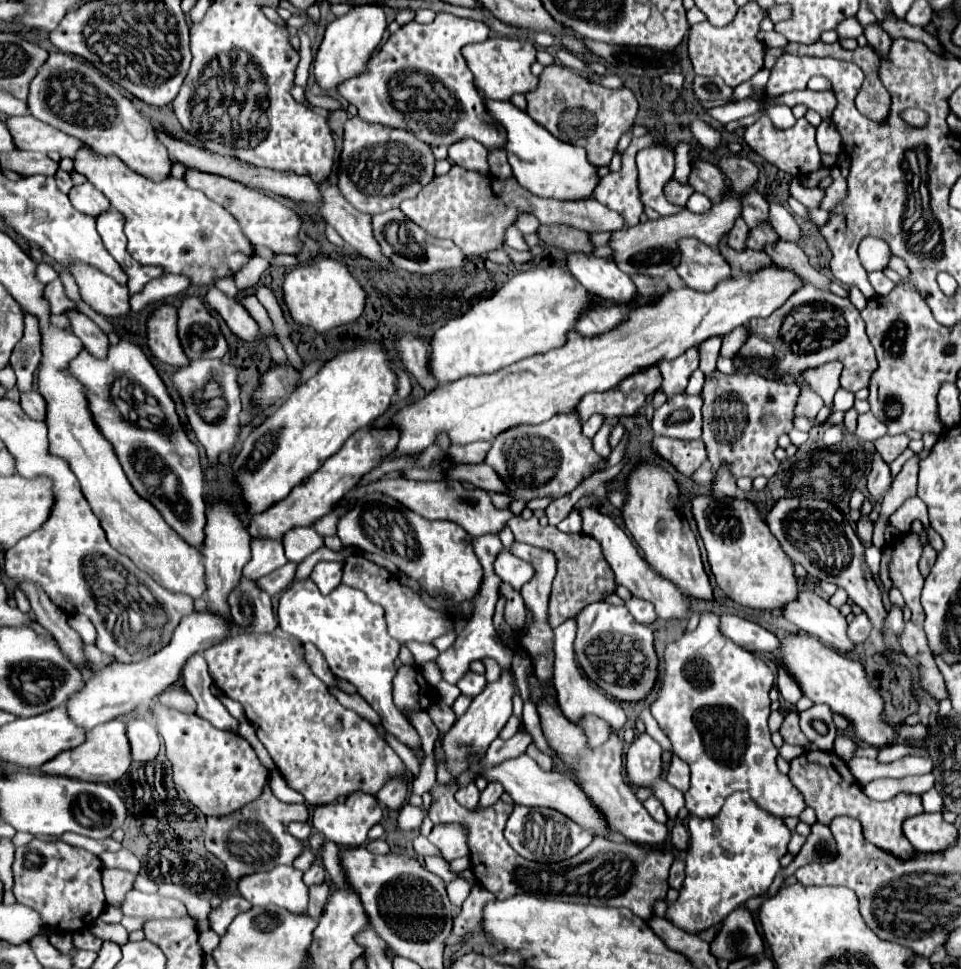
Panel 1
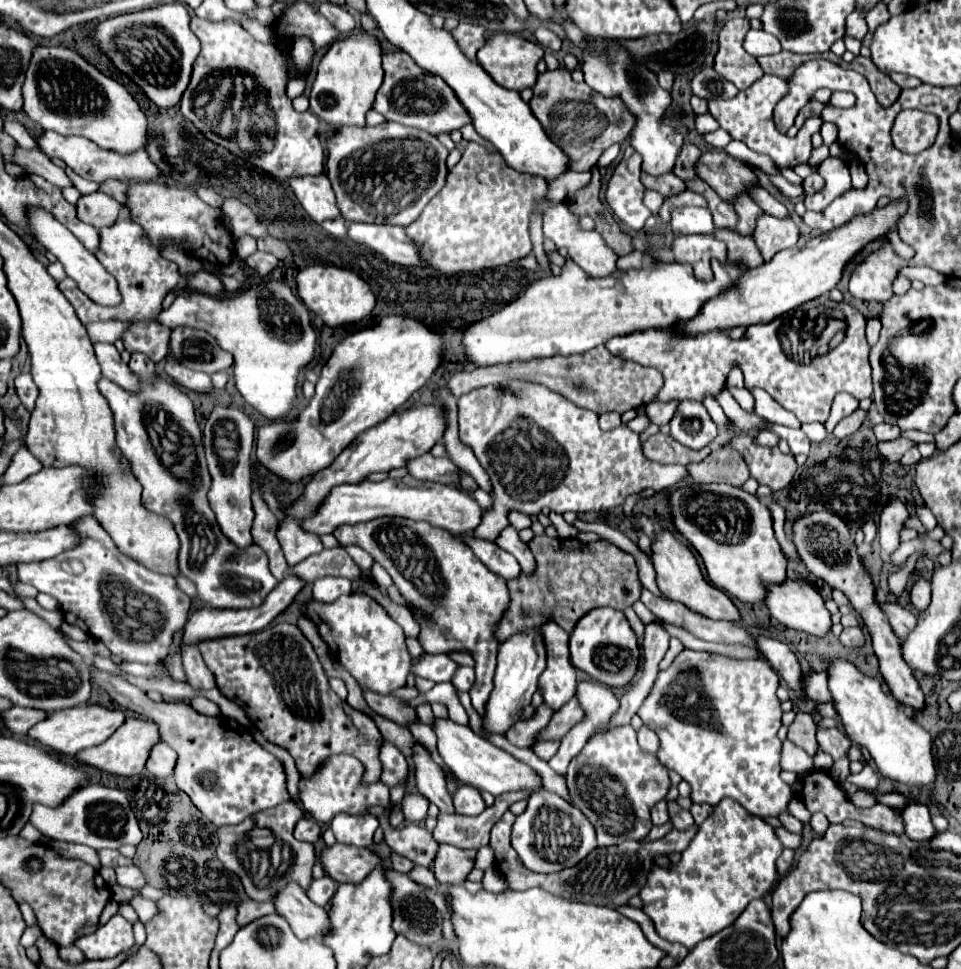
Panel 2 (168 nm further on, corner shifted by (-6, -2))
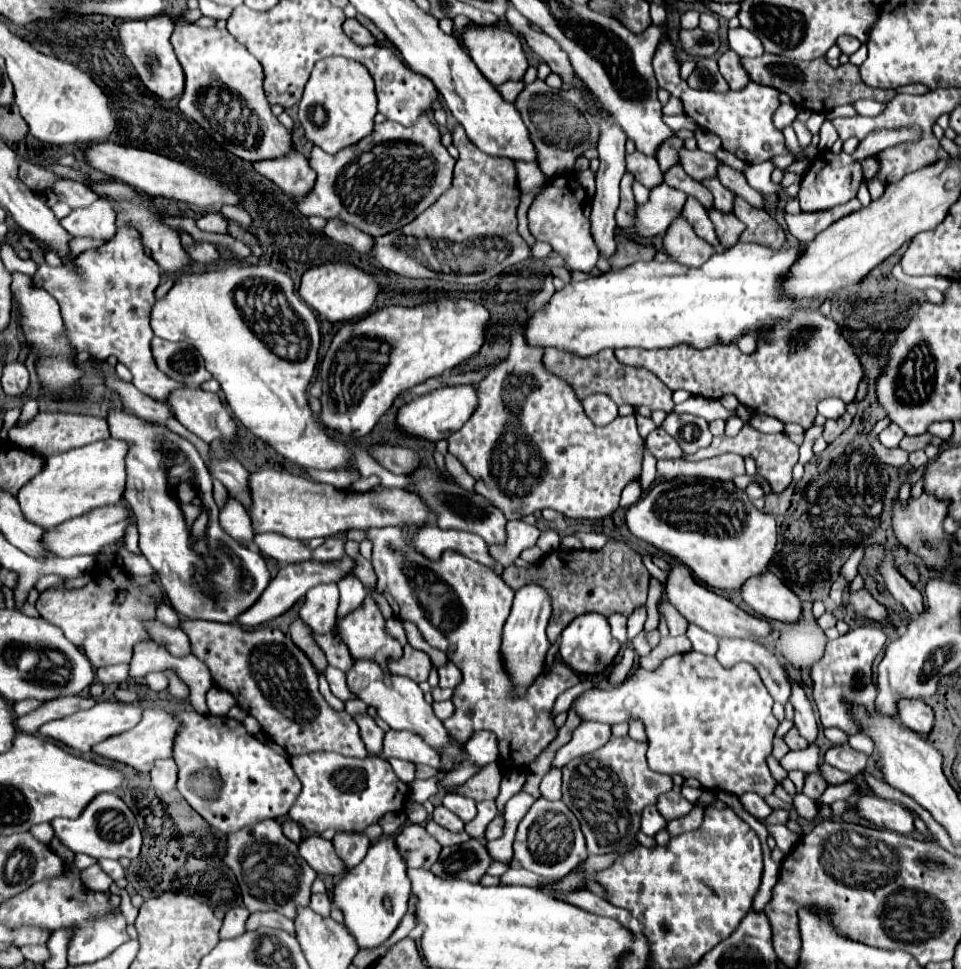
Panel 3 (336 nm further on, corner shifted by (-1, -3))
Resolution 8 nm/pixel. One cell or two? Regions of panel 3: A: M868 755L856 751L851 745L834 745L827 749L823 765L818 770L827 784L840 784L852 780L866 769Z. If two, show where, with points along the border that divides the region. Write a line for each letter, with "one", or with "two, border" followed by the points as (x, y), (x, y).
A: two, border (825, 763), (845, 771), (852, 778)

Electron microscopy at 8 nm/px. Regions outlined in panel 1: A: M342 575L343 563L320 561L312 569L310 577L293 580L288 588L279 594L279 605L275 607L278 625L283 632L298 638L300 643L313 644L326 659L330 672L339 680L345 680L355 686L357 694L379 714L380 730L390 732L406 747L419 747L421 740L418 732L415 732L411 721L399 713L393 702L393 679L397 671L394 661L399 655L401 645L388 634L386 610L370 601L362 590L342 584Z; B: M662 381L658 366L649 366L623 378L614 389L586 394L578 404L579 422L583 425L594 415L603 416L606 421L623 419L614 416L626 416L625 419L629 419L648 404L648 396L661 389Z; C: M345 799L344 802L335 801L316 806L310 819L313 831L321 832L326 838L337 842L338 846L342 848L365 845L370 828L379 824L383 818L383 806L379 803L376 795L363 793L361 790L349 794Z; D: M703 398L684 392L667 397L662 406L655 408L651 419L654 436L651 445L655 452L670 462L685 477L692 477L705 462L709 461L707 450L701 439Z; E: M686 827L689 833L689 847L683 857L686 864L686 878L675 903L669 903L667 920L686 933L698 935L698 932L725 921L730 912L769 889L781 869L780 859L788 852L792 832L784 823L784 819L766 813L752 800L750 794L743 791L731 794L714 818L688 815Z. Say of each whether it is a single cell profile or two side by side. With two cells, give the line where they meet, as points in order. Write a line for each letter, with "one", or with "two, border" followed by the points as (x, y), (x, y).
A: two, border (310, 577), (323, 593), (327, 593), (340, 583)
B: one
C: one
D: two, border (654, 435), (665, 435), (680, 439), (700, 439)
E: one

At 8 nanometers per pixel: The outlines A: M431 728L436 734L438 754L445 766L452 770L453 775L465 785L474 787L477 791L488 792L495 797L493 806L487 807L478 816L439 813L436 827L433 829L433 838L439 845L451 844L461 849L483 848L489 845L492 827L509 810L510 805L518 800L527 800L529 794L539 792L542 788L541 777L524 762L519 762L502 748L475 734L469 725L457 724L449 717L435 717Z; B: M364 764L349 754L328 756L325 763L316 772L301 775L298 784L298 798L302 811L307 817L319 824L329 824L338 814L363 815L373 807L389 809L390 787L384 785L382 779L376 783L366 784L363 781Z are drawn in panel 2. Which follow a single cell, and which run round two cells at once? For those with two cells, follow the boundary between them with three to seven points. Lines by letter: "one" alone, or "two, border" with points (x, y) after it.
A: two, border (528, 794), (524, 790), (515, 790), (503, 791), (494, 796)
B: one

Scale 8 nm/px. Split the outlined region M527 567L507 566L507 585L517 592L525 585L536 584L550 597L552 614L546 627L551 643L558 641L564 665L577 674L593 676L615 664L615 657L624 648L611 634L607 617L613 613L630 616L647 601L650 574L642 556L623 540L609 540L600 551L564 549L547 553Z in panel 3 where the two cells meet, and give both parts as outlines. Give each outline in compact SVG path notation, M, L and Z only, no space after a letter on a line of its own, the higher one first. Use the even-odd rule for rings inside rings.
M619 538L609 540L600 551L560 547L558 551L540 558L539 561L528 563L527 567L507 566L507 585L514 592L530 584L545 589L552 605L552 614L546 627L546 635L551 643L558 641L567 625L584 613L600 613L604 617L613 613L630 616L635 608L647 601L649 571L643 565L642 556Z
M584 613L583 616L575 617L575 620L567 625L558 640L558 656L561 657L564 665L568 665L577 674L593 676L601 674L606 667L615 664L615 657L624 646L611 634L611 625L607 620L607 617L600 613Z

